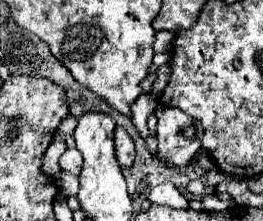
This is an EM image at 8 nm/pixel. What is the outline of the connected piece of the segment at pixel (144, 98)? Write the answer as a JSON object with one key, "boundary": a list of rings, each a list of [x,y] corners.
{"boundary":[[[142,93],[136,101],[130,103],[130,111],[132,111],[130,119],[132,119],[134,127],[138,129],[138,133],[144,137],[146,147],[150,149],[152,155],[156,155],[156,139],[150,135],[146,121],[148,121],[148,115],[156,111],[156,107],[158,107],[158,101],[156,101],[154,93]]]}

